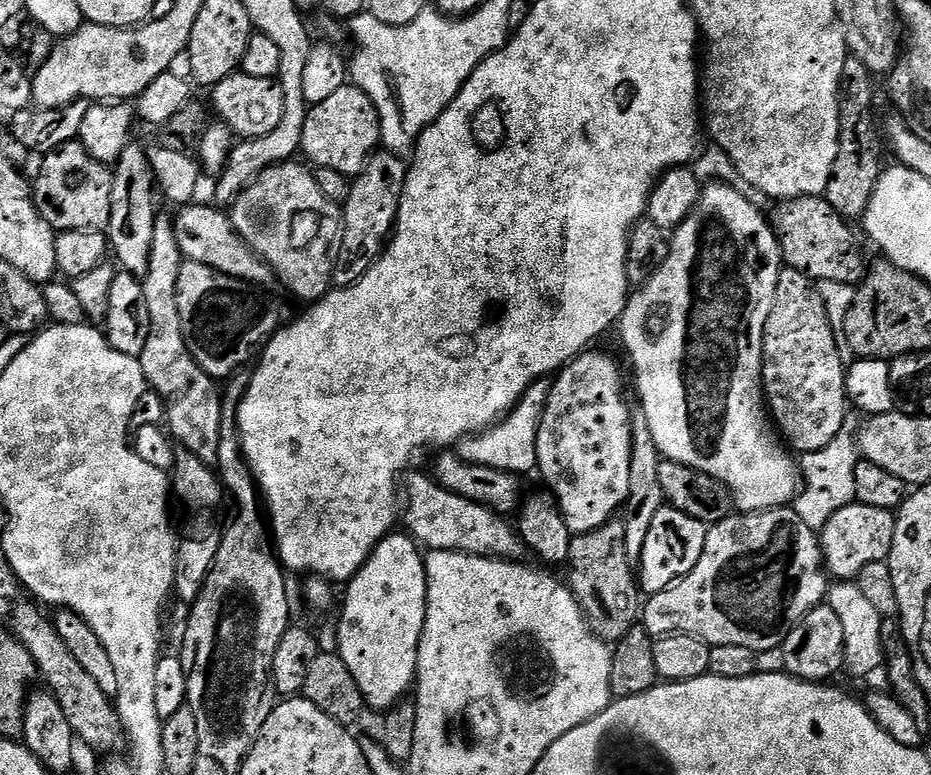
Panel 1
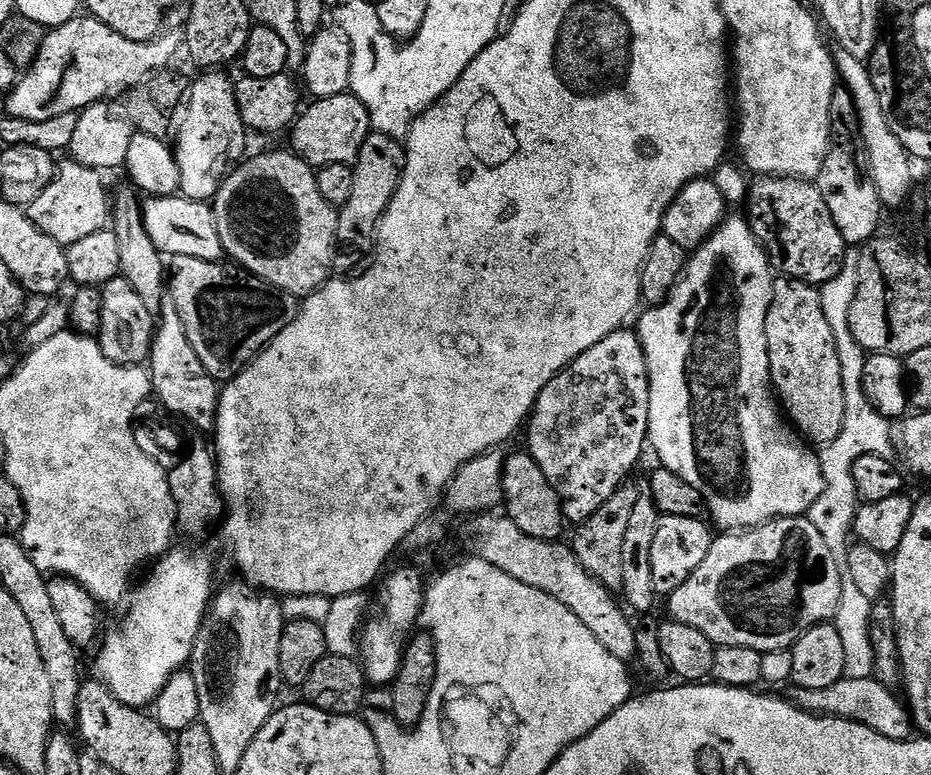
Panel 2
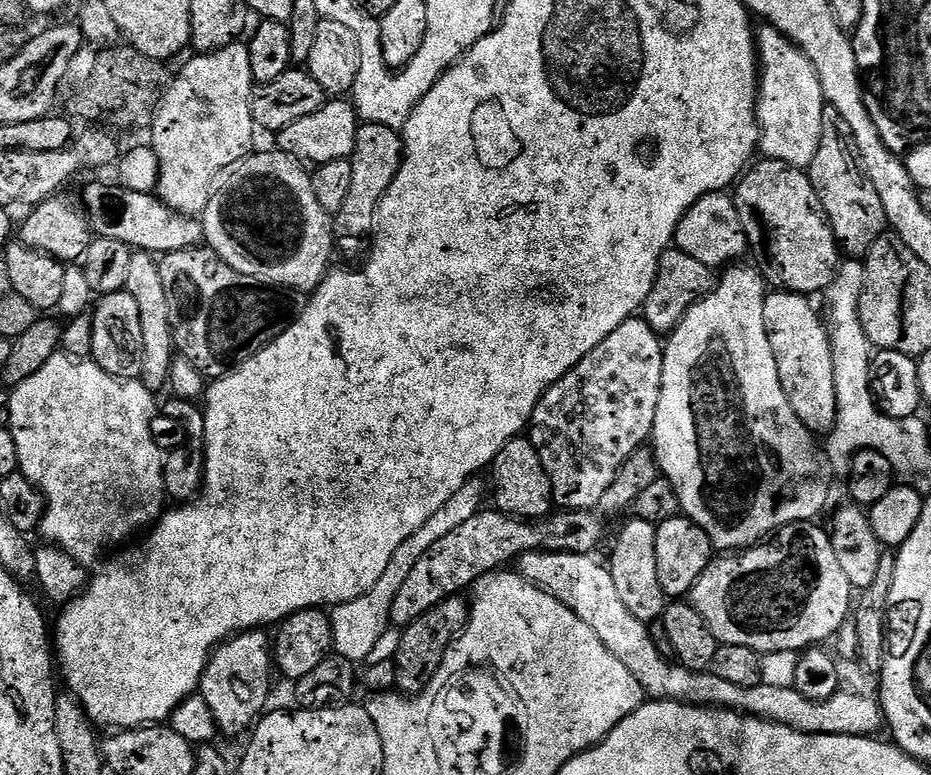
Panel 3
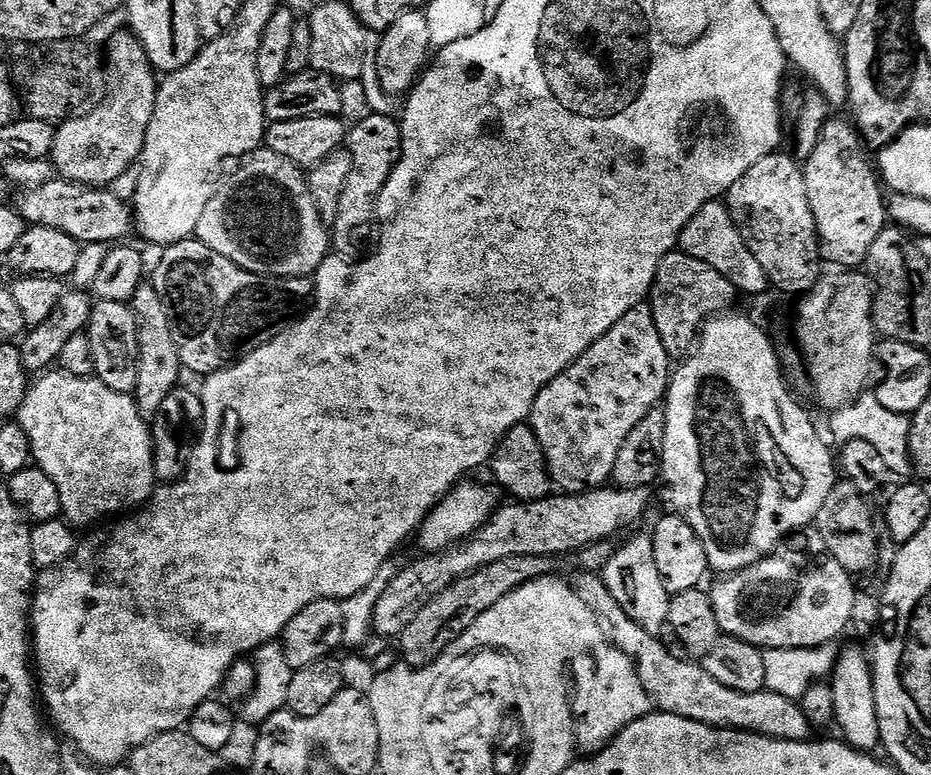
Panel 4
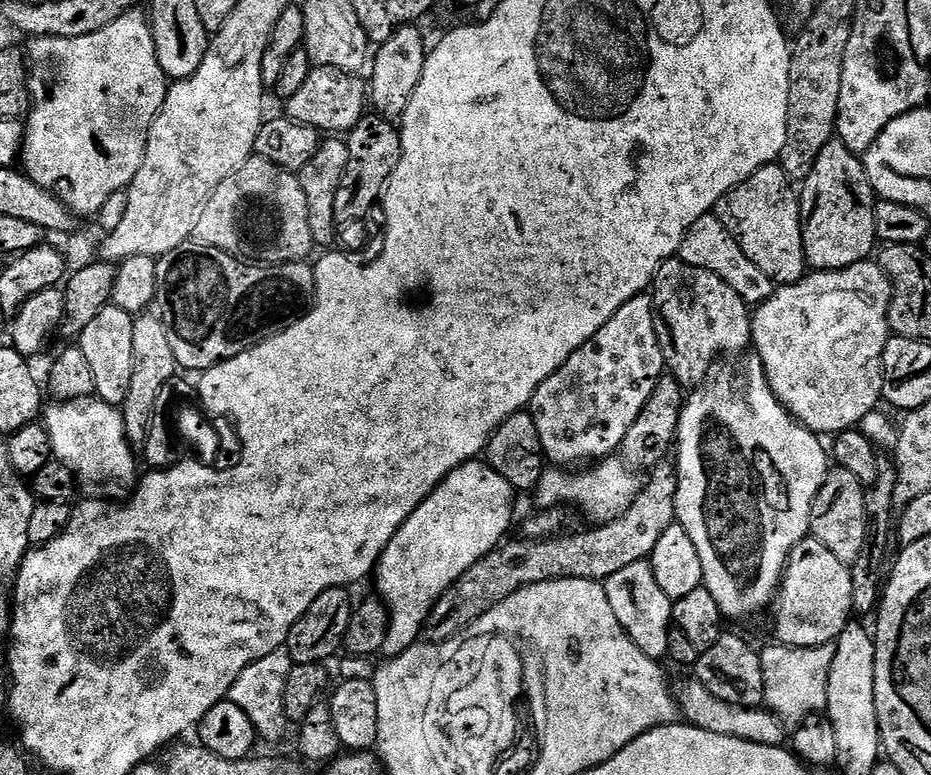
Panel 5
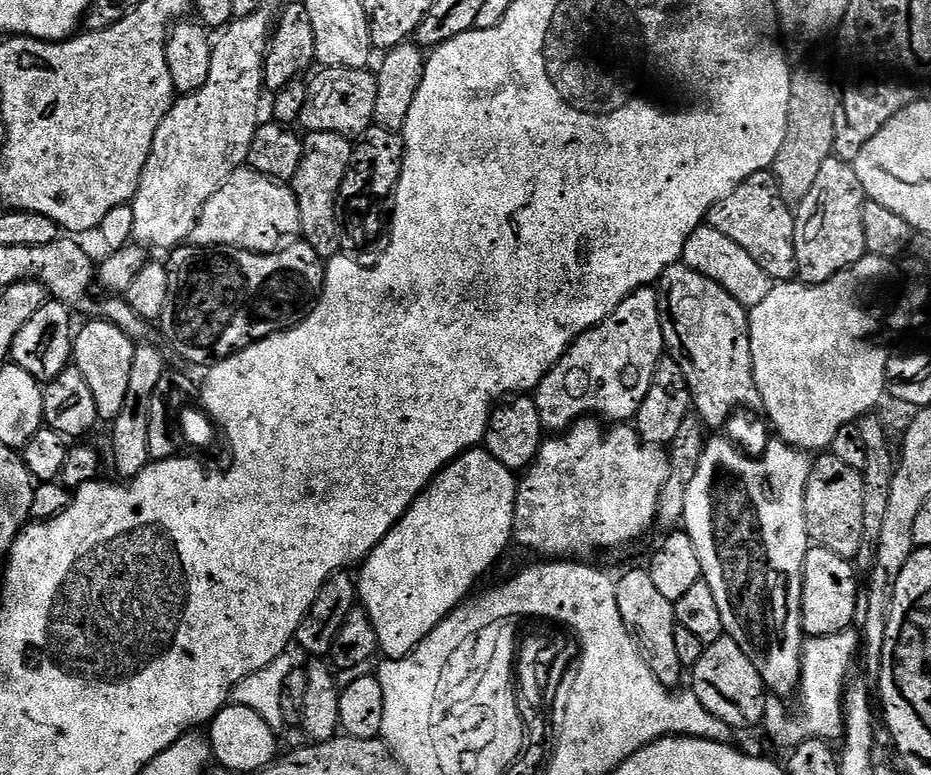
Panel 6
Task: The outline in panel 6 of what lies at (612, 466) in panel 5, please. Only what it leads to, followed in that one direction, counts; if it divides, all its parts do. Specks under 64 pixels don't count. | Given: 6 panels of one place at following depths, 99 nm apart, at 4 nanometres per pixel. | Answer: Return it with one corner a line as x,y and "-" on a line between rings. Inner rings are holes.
585,418
576,421
567,432
553,435
545,439
540,445
536,460
519,477
516,490
516,513
514,514
514,526
512,534
515,543
521,544
524,548
529,548
532,552
537,552
540,558
588,558
591,552
608,552
611,548
616,548
619,544
624,544
627,540
636,540
648,527
653,527
656,518
656,509
660,507
660,495
662,486
668,477
668,457
663,447
655,444
646,444
640,439
635,427
632,426
612,426
609,432
604,432
605,425
596,418

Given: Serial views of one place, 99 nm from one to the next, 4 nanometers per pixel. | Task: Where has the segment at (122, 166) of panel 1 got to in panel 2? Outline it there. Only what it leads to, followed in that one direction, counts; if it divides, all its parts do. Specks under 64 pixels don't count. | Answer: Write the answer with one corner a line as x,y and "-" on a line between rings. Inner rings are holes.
126,186
114,192
110,200
110,231
118,240
120,276
138,292
138,298
142,298
148,308
159,309
162,304
160,294
166,290
166,260
146,234
142,200
136,188

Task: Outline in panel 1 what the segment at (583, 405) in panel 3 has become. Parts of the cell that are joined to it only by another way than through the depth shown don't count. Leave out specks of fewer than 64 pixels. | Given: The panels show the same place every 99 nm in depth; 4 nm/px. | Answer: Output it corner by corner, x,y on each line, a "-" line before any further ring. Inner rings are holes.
585,350
572,361
564,365
558,375
551,381
548,390
548,401
544,403
544,413
540,419
538,428
538,442
536,443
536,468
542,479
548,483
547,491
551,493
556,501
556,507
564,516
566,526
571,530
573,536
585,536
588,532
594,532
602,527
608,520
617,515
616,512
625,507
628,503
630,486
630,454
632,453
632,418
633,409
628,409
628,400
624,397
624,384
620,381
620,372
616,364
604,352
592,352
596,350

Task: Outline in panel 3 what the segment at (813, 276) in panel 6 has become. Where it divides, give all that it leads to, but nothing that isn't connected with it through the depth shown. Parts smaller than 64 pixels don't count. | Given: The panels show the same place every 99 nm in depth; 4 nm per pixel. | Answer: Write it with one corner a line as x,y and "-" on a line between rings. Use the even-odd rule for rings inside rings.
843,122
835,123
825,123
820,132
816,157
806,171
812,181
812,191
818,207
832,230
839,251
848,258
863,258
877,238
885,235
888,219
886,210
882,210
882,198
878,198
878,190
874,190
868,183
854,155
853,145
848,141
848,127

